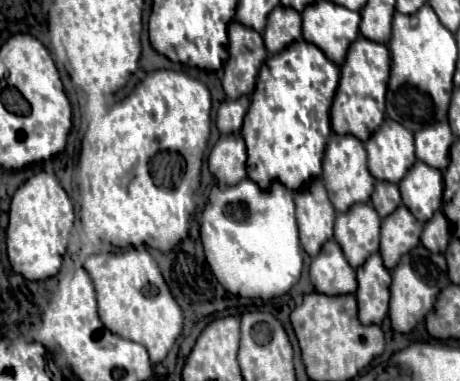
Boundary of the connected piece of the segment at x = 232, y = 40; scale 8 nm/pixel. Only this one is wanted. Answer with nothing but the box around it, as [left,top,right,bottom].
[222,20,268,98]

